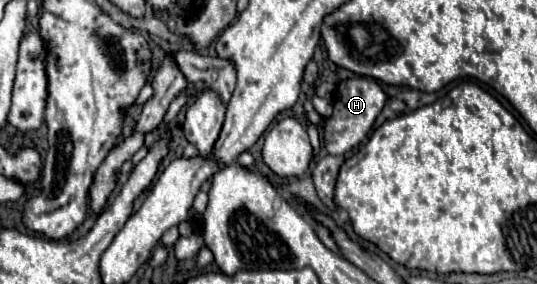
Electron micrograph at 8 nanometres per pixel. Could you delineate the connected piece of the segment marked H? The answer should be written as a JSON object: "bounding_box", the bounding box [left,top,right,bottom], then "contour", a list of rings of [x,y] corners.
{"bounding_box":[322,77,386,155],"contour":[[[352,77],[352,79],[340,81],[336,99],[334,99],[334,113],[322,125],[326,151],[330,155],[342,155],[342,153],[350,151],[352,147],[356,147],[370,133],[384,103],[386,103],[386,93],[378,81],[374,81],[370,77]]]}

